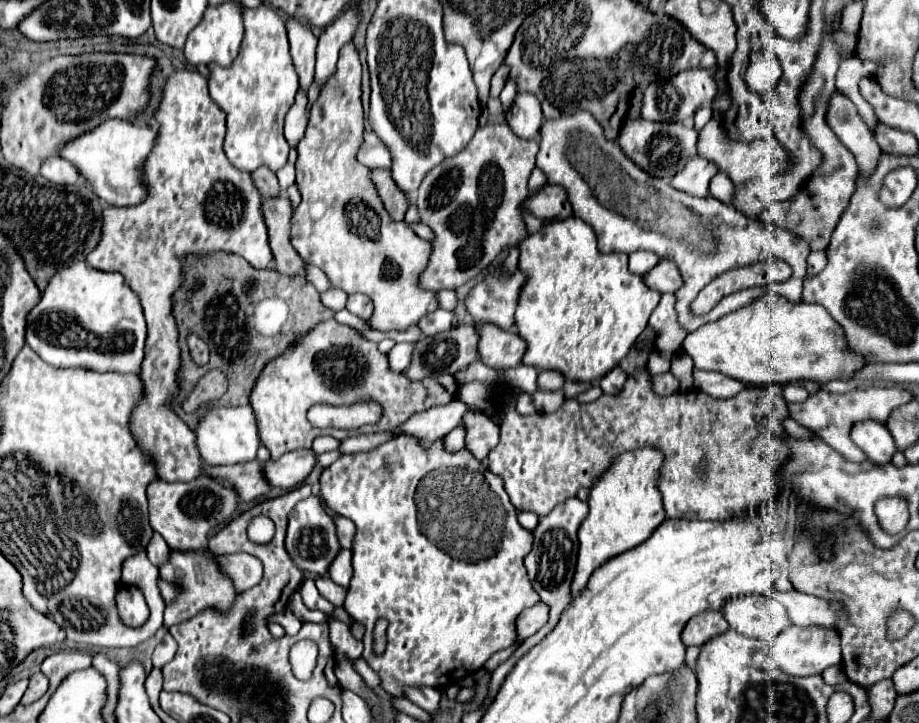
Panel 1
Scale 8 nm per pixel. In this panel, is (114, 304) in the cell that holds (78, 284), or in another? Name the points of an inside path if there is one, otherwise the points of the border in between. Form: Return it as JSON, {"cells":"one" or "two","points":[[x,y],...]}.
{"cells":"one","points":[[82,282]]}

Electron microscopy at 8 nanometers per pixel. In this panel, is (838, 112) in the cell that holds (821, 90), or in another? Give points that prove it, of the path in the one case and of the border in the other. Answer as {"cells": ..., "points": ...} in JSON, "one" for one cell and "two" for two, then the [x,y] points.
{"cells":"two","points":[[853,101],[849,100],[844,94],[841,94],[840,91],[833,92],[829,98],[826,121],[837,135],[837,138],[854,154],[859,172]]}

